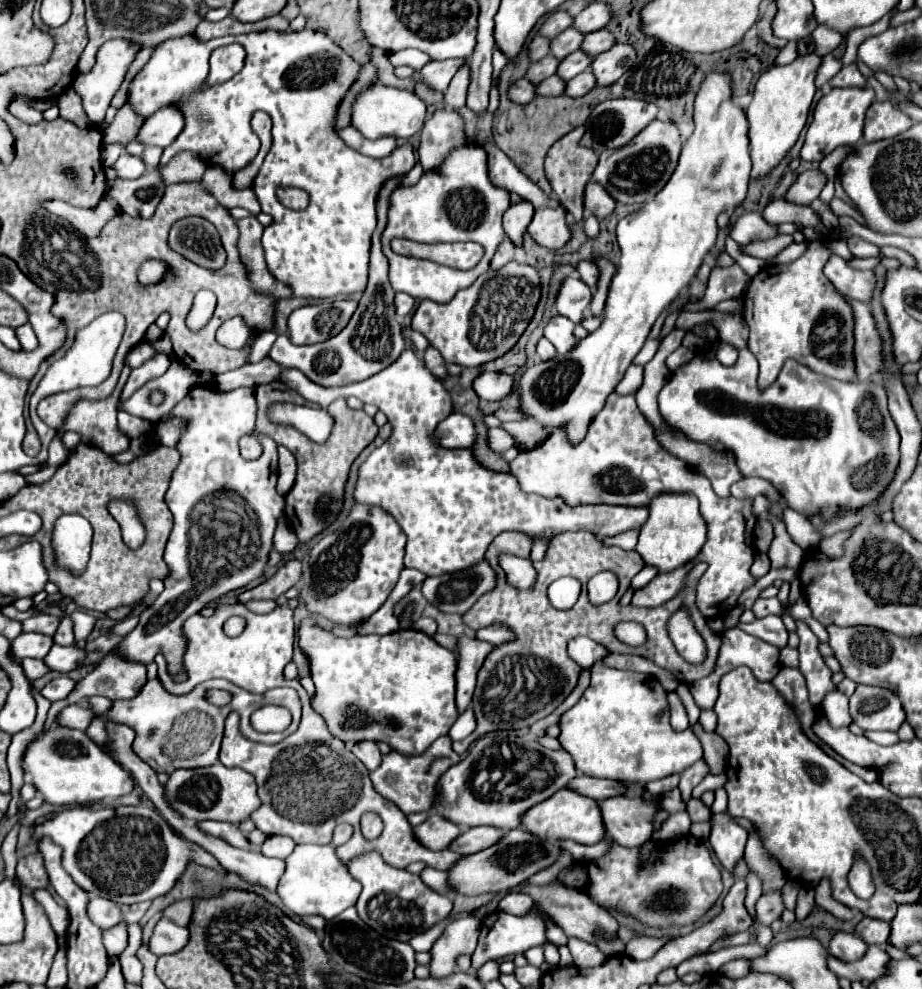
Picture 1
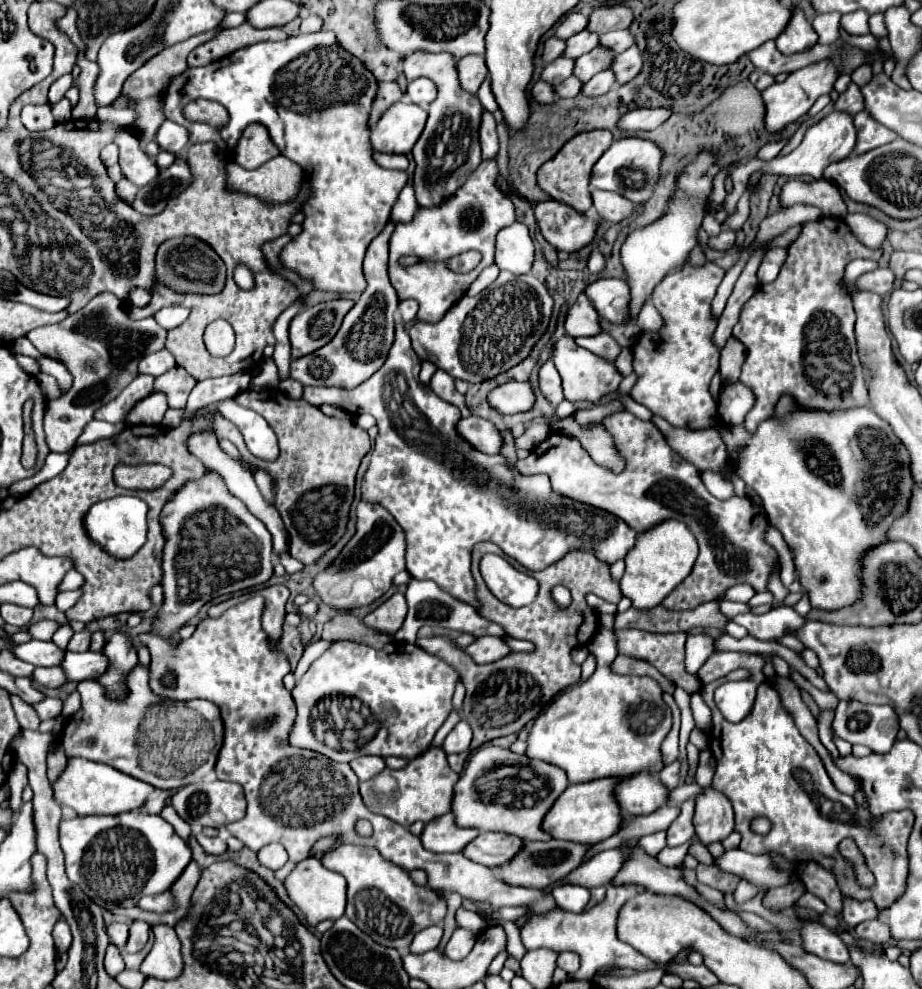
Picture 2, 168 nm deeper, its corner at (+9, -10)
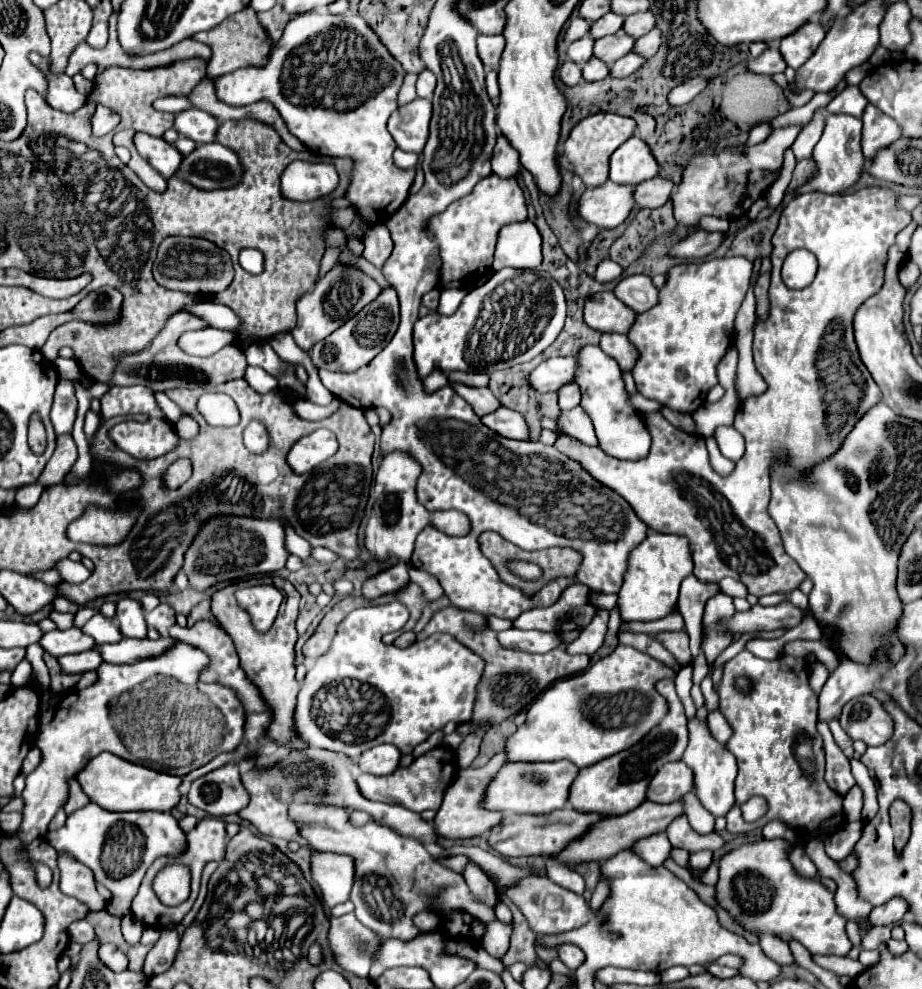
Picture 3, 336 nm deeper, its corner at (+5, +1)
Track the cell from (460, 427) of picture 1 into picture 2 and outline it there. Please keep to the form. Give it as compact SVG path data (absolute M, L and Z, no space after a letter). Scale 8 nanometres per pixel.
M468 416L458 422L458 432L468 440L474 448L486 454L498 454L502 448L502 434L500 430L490 424L488 420L482 420L478 416Z

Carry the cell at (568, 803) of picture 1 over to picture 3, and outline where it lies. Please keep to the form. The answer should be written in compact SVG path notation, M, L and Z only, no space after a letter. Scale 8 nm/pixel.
M672 679L658 681L656 689L666 697L670 707L662 725L654 729L654 733L648 733L638 745L634 745L634 749L626 749L614 757L608 757L606 761L580 769L568 795L568 805L572 809L580 813L596 813L602 817L618 817L618 815L630 813L646 799L646 785L650 777L658 771L658 767L662 767L668 761L682 759L682 753L688 745L688 727L686 727L682 701L676 695Z

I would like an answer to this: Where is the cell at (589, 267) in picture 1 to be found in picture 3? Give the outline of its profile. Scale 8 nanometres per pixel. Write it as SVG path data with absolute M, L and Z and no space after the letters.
M630 275L616 283L614 295L640 315L656 303L658 289L652 285L652 279L648 275Z

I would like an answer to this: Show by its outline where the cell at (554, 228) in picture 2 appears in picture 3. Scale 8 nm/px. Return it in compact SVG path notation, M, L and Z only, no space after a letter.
M606 181L602 187L586 189L578 201L578 217L598 229L614 229L632 211L632 185L614 185Z

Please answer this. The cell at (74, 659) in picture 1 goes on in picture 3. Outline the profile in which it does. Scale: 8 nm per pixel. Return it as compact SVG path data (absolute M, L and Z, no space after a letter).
M122 639L118 643L104 643L104 645L94 645L94 651L100 653L102 661L106 663L136 663L142 661L144 657L152 657L158 653L164 653L168 647L172 647L174 639Z

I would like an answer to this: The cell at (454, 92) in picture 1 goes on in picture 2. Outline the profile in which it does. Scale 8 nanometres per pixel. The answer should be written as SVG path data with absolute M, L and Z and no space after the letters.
M464 56L458 62L460 84L462 84L464 90L468 90L472 94L478 92L486 74L488 74L488 68L486 68L486 58L484 56Z

